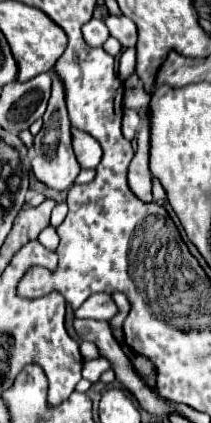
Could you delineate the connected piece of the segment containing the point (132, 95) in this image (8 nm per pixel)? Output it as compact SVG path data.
M143 87L139 89L125 89L125 99L123 99L123 107L125 109L141 109L149 105L149 97L143 91Z

